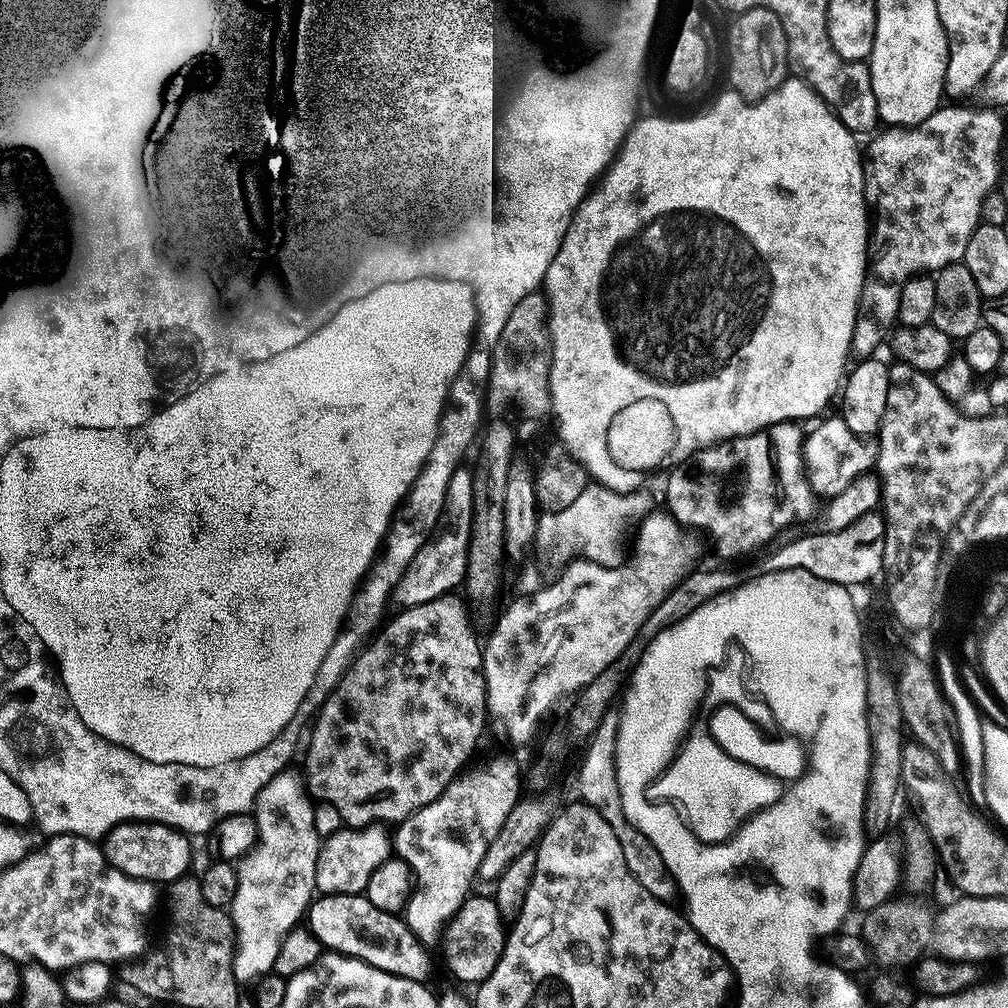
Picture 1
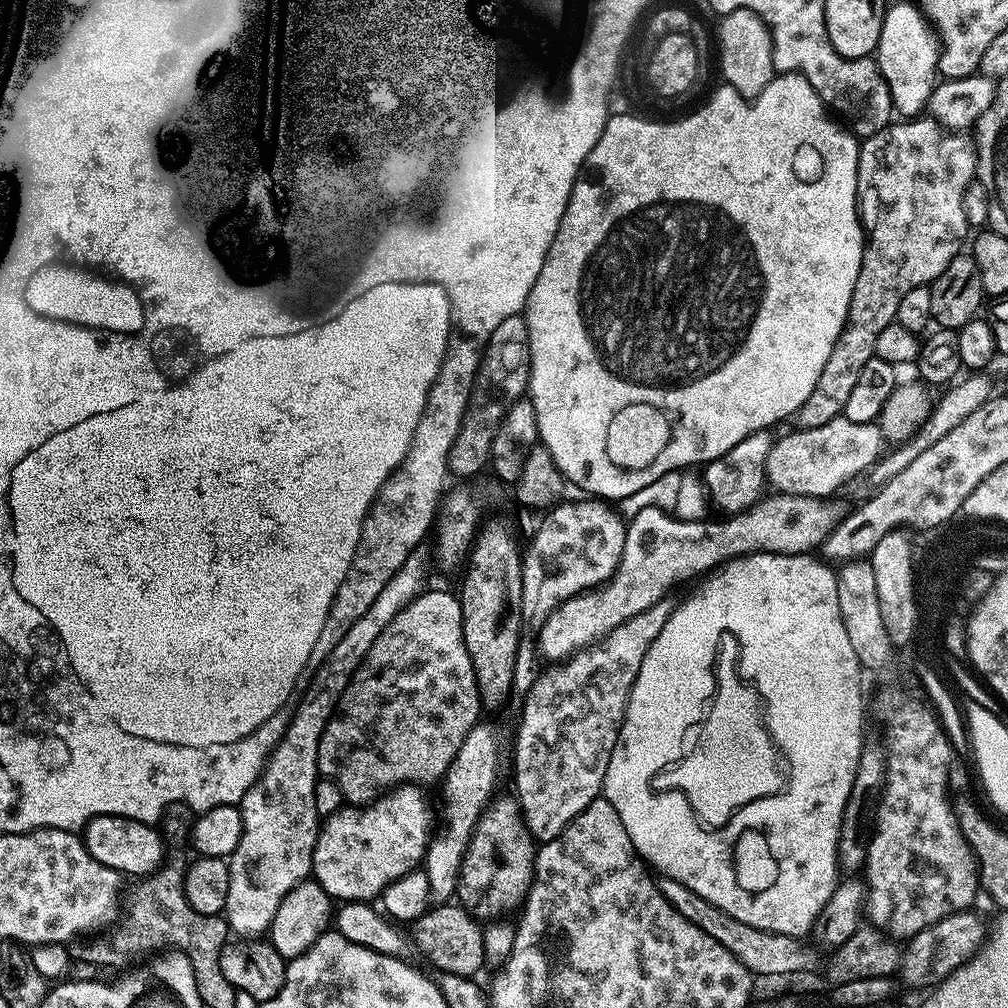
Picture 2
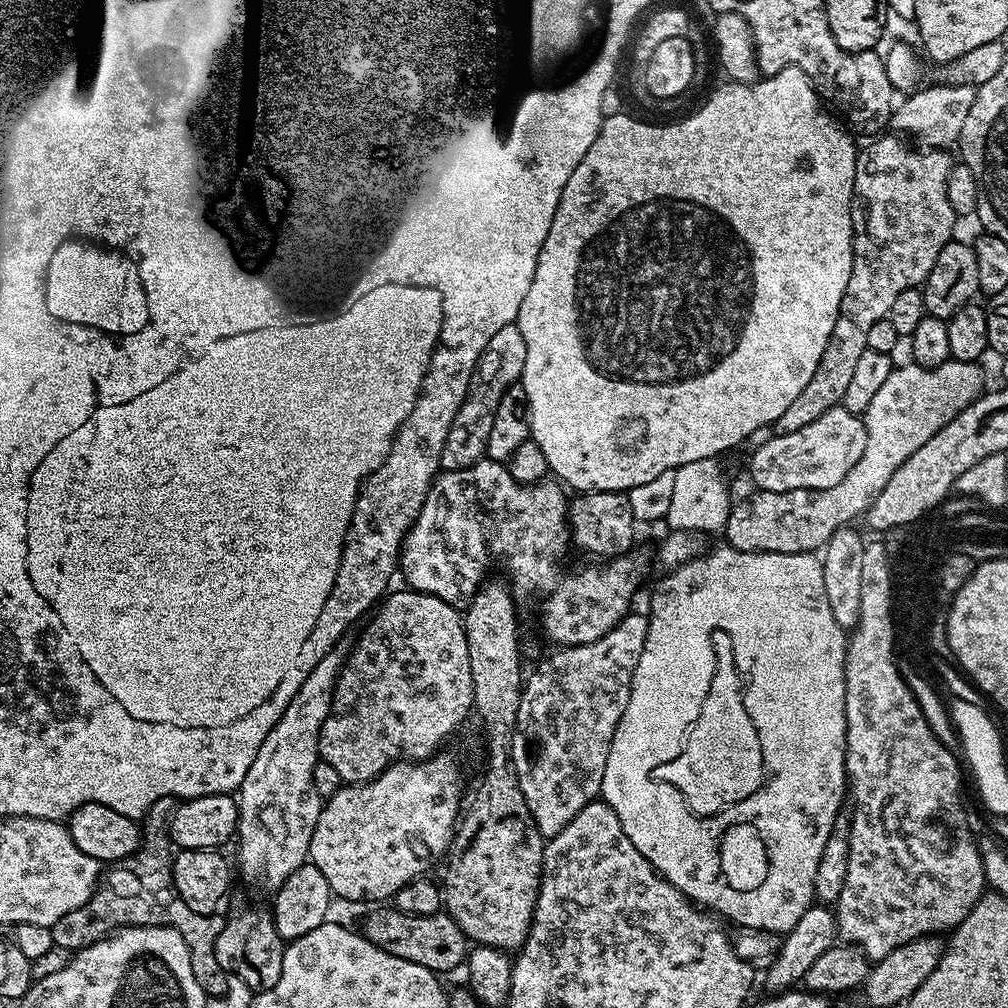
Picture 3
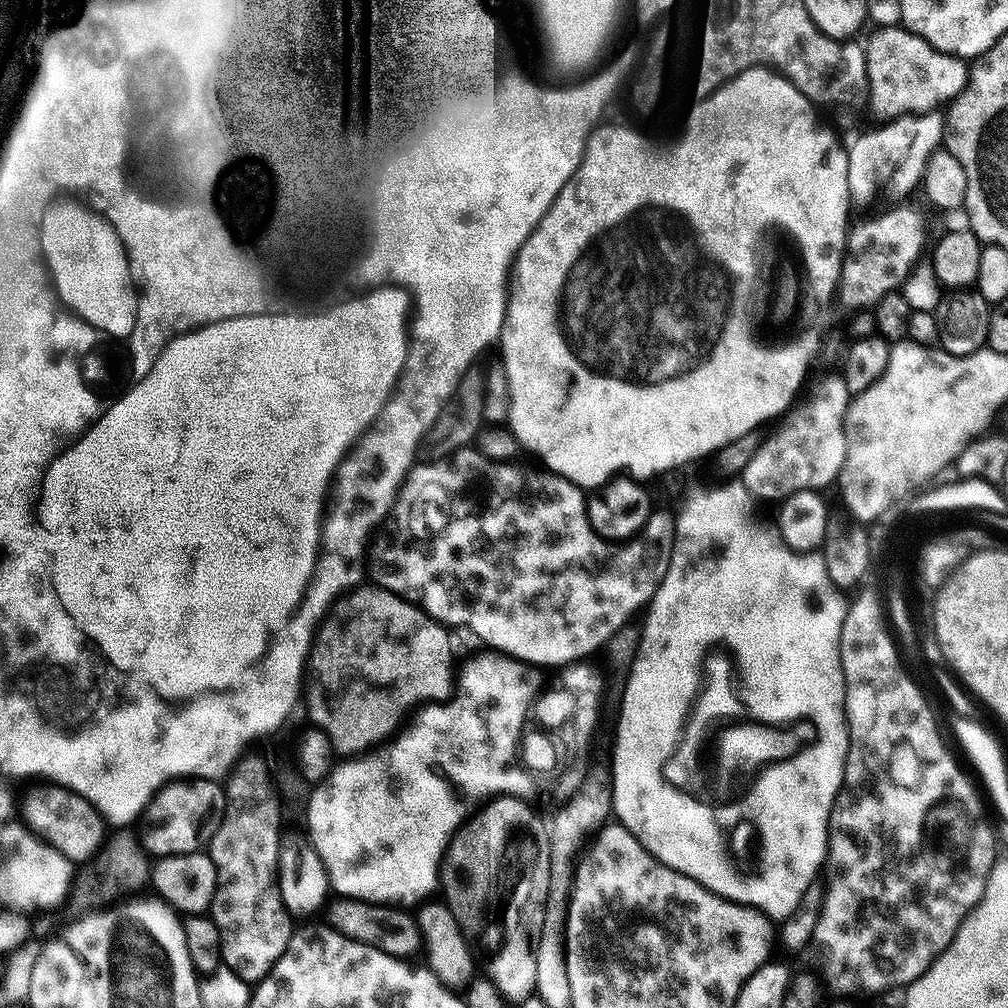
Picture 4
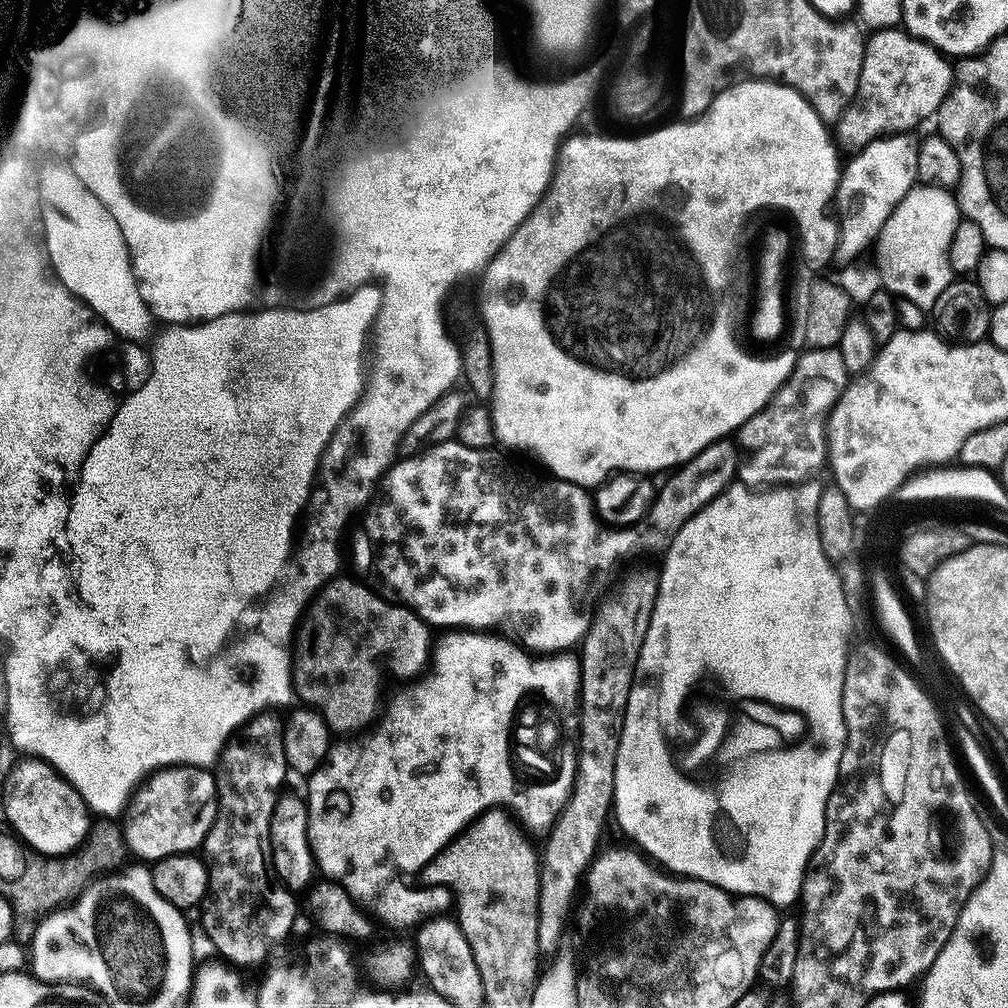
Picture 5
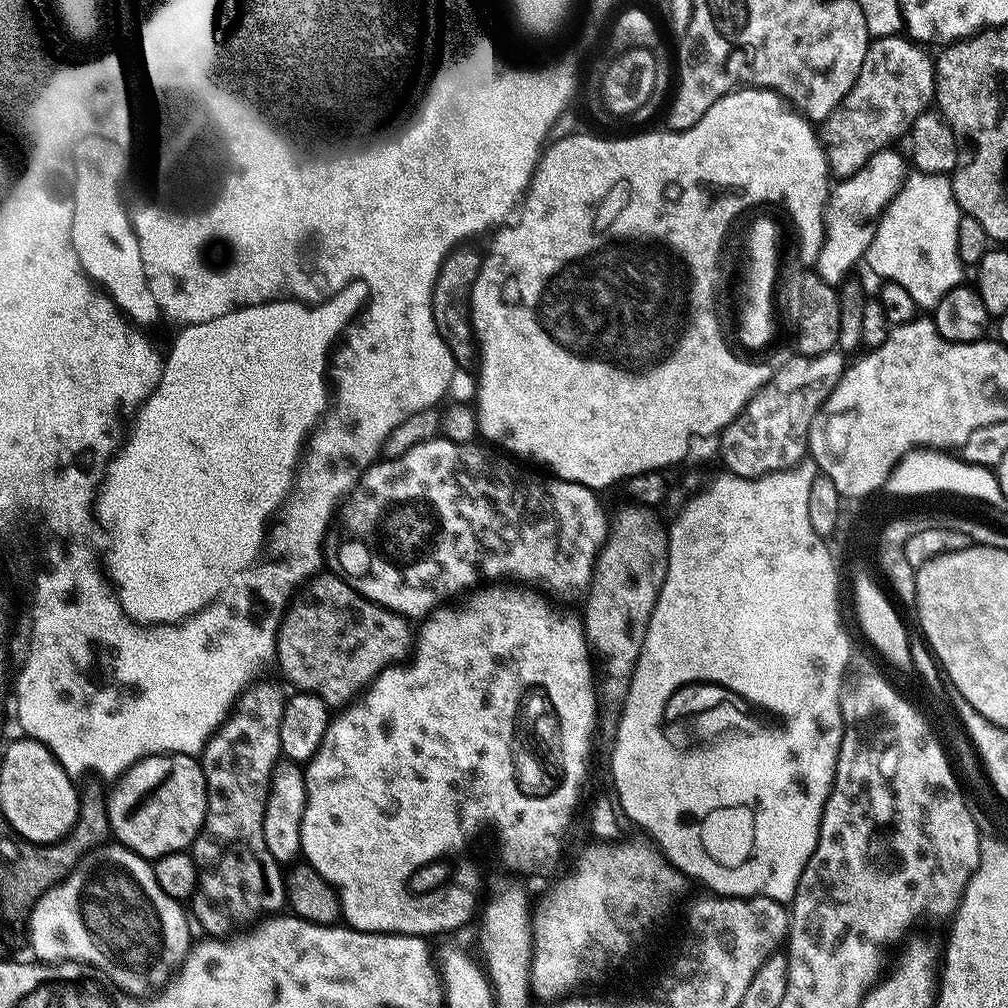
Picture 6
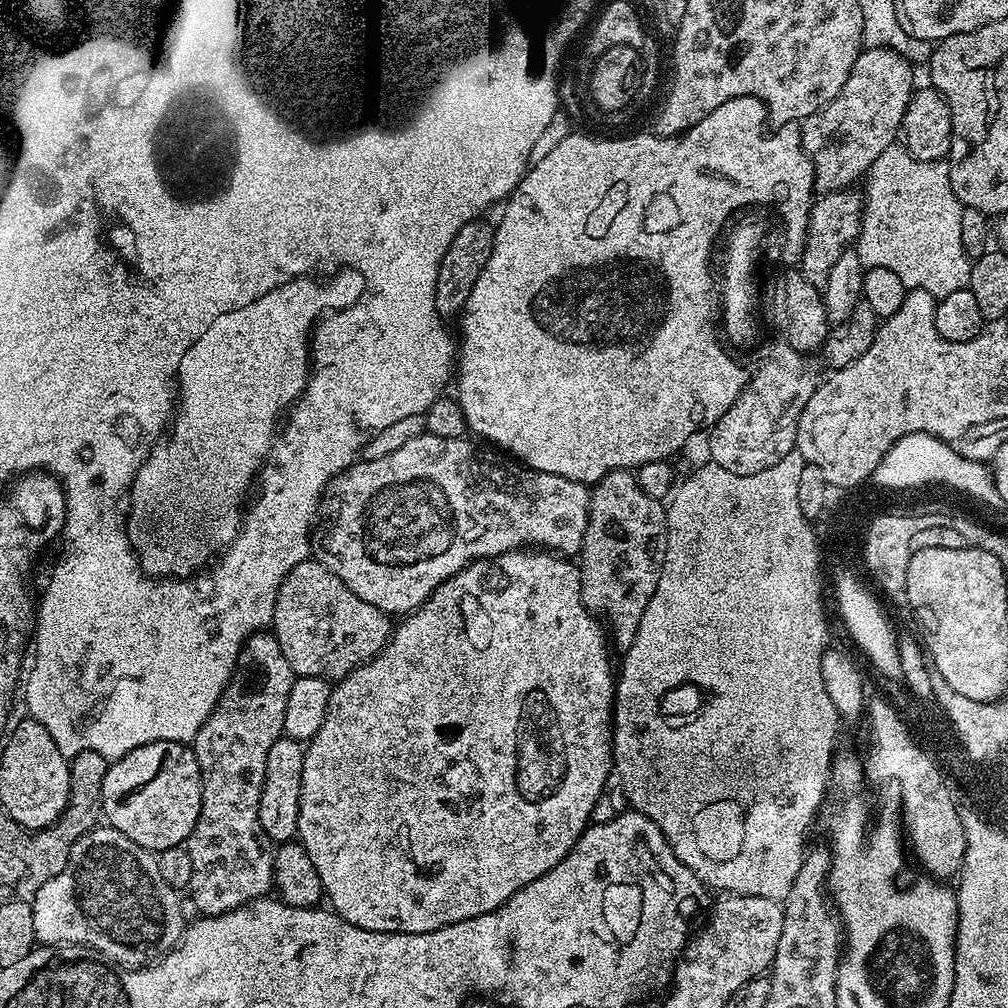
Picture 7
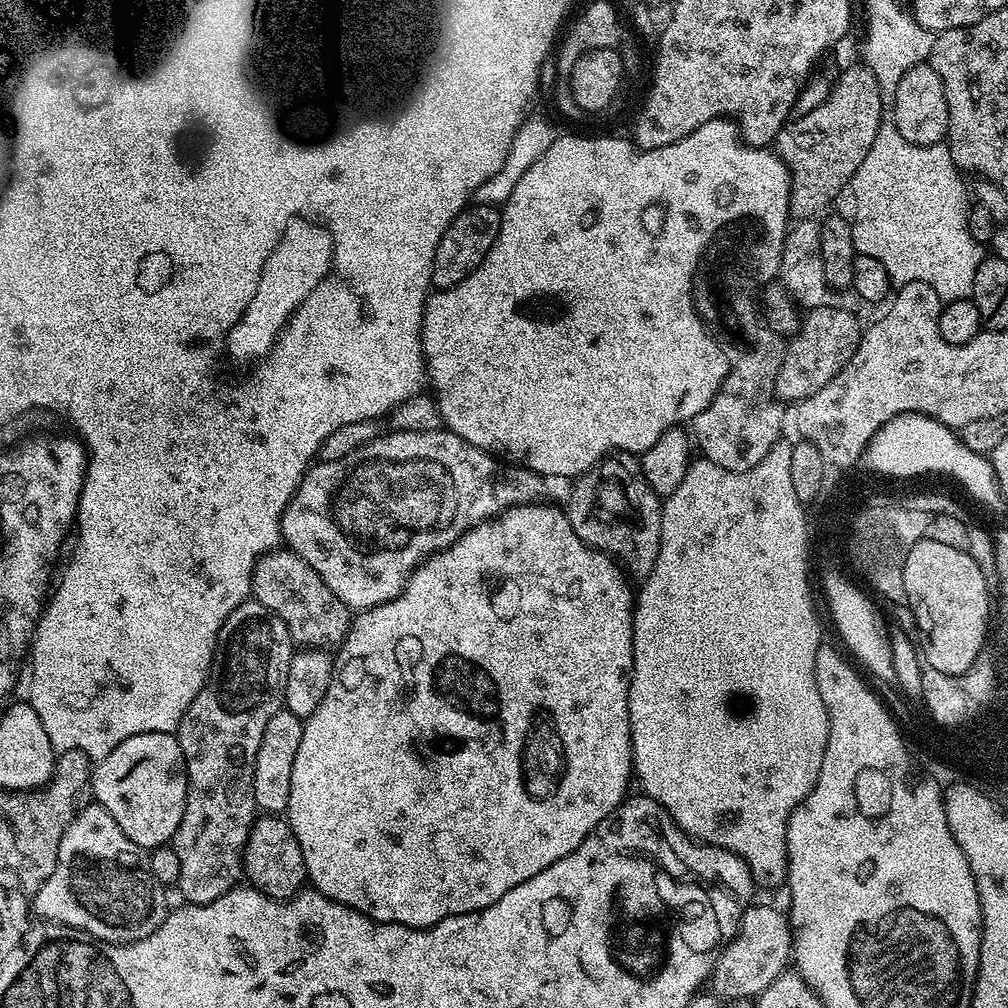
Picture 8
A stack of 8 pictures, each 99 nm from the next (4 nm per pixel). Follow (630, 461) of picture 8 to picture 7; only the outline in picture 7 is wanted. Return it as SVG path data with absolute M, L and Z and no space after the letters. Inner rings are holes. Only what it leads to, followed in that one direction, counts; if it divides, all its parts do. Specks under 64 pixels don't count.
M616 468L591 485L588 497L588 525L584 541L578 553L580 570L580 601L588 611L602 618L610 629L610 640L620 650L631 649L642 614L650 606L654 590L658 590L658 578L662 578L662 566L666 558L668 541L668 510L661 501L650 498L638 486L635 471Z

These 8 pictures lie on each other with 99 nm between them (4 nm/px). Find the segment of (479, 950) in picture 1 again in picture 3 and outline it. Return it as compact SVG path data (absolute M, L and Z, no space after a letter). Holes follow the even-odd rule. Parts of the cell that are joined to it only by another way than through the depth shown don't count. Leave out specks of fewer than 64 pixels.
M380 906L364 920L362 934L383 952L389 952L402 960L409 960L418 966L426 966L431 972L445 974L463 965L468 959L470 943L464 937L465 929L447 911L439 910L432 915L413 914L399 911L392 906Z

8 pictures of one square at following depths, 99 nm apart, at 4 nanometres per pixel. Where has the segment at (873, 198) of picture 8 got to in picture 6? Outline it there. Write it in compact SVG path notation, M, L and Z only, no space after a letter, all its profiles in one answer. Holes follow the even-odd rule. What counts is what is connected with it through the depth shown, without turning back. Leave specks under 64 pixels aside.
M917 171L911 173L876 223L875 236L864 255L865 266L867 265L876 275L881 276L881 281L902 286L913 298L917 309L935 310L946 293L961 287L963 280L960 279L966 272L957 252L958 222L961 215L948 176L926 175Z

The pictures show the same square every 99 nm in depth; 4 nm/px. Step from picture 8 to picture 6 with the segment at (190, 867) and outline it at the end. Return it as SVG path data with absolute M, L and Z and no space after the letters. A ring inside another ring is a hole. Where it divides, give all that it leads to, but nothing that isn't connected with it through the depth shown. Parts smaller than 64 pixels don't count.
M257 682L241 694L235 708L228 713L228 719L208 739L198 757L206 778L208 805L202 830L190 849L190 855L195 860L198 870L196 892L191 898L190 908L197 914L205 933L212 938L231 937L245 926L259 921L261 917L277 915L286 904L285 873L281 864L274 858L274 854L266 850L266 834L262 834L262 818L266 814L268 787L272 781L272 772L282 756L280 727L286 696L274 685L264 683Z

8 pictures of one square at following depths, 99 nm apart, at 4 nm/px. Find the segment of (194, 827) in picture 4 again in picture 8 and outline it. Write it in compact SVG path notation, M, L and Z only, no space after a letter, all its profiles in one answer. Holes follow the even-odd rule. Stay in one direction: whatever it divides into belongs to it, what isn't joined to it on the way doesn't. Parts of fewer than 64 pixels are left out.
M147 732L134 734L126 738L106 758L95 761L90 772L90 792L93 792L95 803L101 804L118 822L122 834L130 842L134 842L141 850L163 848L176 835L182 822L182 814L186 810L186 794L188 793L188 763L184 760L179 739L171 732Z

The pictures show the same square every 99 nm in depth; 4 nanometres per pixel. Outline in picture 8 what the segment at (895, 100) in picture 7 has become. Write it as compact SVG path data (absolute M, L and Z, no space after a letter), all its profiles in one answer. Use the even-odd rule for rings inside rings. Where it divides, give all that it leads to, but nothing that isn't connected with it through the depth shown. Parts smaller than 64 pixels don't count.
M856 62L853 68L848 68L831 85L828 97L814 110L801 116L789 119L788 123L780 129L774 141L775 151L781 160L788 166L792 176L792 189L790 190L789 213L796 220L810 220L819 217L825 211L824 207L839 194L849 187L852 176L870 150L875 135L882 123L880 111L885 109L885 104L879 100L879 86L874 74L863 63Z

